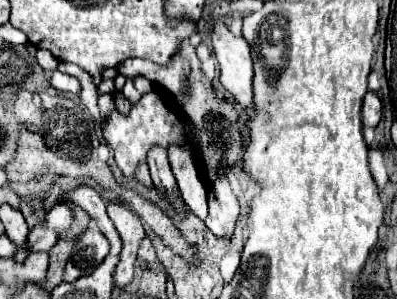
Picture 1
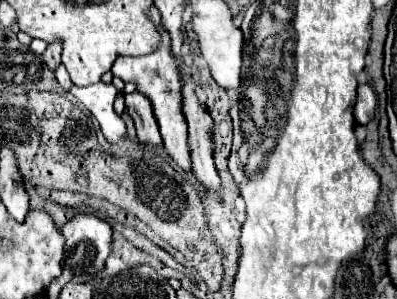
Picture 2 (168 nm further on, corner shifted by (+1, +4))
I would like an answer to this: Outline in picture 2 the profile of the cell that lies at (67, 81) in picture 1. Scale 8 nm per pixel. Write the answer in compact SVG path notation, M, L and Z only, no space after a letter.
M49 44L47 50L43 52L43 60L49 66L49 70L55 70L61 64L61 46L59 44Z

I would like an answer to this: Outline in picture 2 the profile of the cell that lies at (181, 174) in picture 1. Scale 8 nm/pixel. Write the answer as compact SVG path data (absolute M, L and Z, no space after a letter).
M151 8L149 16L157 24L157 28L161 30L161 36L163 36L161 46L153 54L147 54L143 58L119 58L119 60L115 60L111 73L113 76L119 76L123 82L135 84L137 92L143 92L143 96L147 96L151 100L153 114L155 114L157 124L161 128L161 136L163 136L167 154L171 156L171 160L179 168L183 168L185 172L191 172L191 152L189 152L189 144L187 144L187 122L185 122L185 116L181 112L181 76L179 76L177 66L175 66L171 48L169 48L169 36L161 28L159 12L155 8Z

